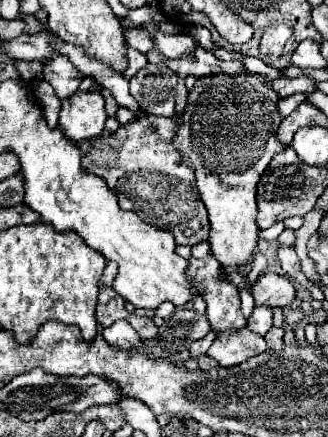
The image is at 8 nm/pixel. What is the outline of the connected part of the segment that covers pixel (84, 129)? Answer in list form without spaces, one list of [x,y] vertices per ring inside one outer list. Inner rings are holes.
[[[77,91],[61,101],[59,127],[75,143],[97,137],[105,127],[105,101],[99,91]]]

